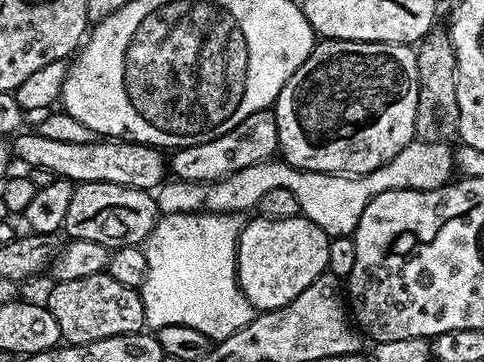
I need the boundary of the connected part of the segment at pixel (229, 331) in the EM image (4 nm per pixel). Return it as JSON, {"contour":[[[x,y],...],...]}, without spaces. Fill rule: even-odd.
{"contour":[[[411,141],[393,160],[389,160],[381,168],[368,174],[322,174],[316,170],[299,170],[282,160],[268,160],[261,164],[253,164],[249,168],[241,168],[241,172],[230,174],[215,182],[193,182],[172,179],[166,181],[156,191],[156,202],[160,213],[158,224],[145,243],[147,255],[147,275],[141,287],[144,307],[149,308],[149,314],[158,320],[184,322],[189,328],[197,328],[197,332],[205,332],[212,340],[222,340],[233,336],[245,324],[255,319],[256,309],[243,294],[239,287],[239,233],[243,231],[244,215],[239,214],[179,214],[181,212],[241,212],[254,209],[272,188],[289,188],[293,196],[297,196],[299,213],[310,222],[328,224],[329,230],[335,236],[354,235],[357,224],[361,220],[361,212],[381,192],[390,190],[432,190],[441,188],[452,181],[451,149],[445,142]]]}

